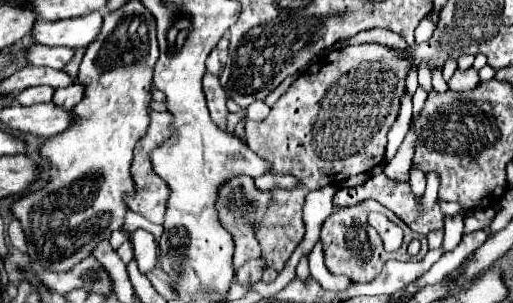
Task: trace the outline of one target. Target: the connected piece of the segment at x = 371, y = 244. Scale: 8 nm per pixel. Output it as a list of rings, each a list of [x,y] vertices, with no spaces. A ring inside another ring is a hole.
[[[365,200],[359,203],[356,207],[344,208],[344,210],[334,210],[332,216],[326,218],[324,222],[324,230],[320,234],[320,240],[324,244],[324,256],[326,256],[326,268],[332,272],[332,274],[344,274],[348,276],[352,282],[372,282],[378,274],[380,274],[380,268],[382,264],[388,260],[388,258],[396,258],[396,260],[412,260],[408,254],[406,254],[406,246],[408,242],[414,238],[414,232],[404,224],[404,222],[399,218],[397,220],[393,219],[389,215],[390,210],[382,206],[375,200]],[[356,210],[366,211],[362,213],[369,213],[372,211],[380,211],[388,217],[389,220],[396,223],[401,228],[404,228],[404,244],[400,250],[396,252],[386,252],[384,246],[382,246],[382,240],[378,236],[378,232],[368,224],[366,216],[362,216],[362,213],[356,213]]]

